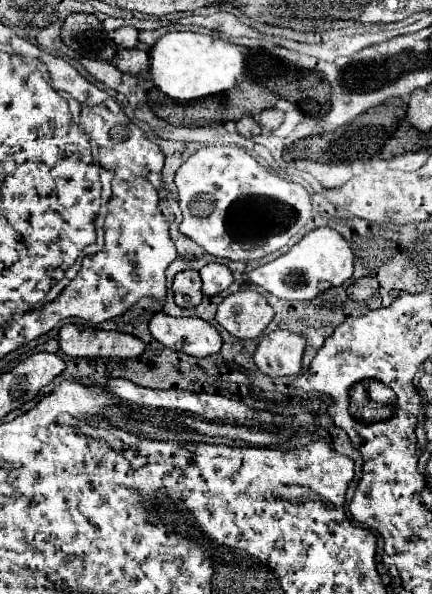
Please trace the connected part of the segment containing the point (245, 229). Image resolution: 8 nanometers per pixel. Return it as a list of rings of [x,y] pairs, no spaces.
[[[202,147],[176,171],[176,187],[182,209],[180,233],[196,241],[210,255],[230,261],[256,261],[286,247],[312,215],[310,195],[302,185],[280,179],[278,175],[266,171],[254,157],[238,147]]]

